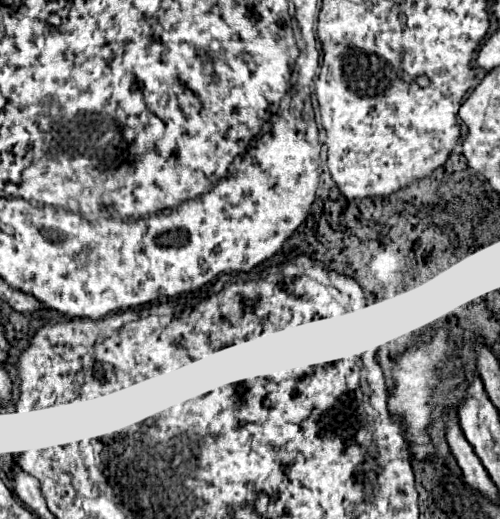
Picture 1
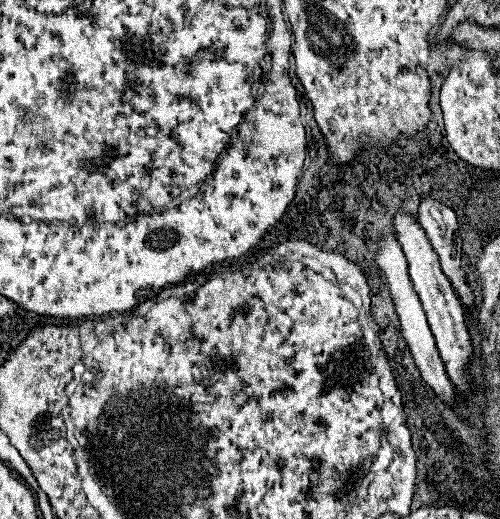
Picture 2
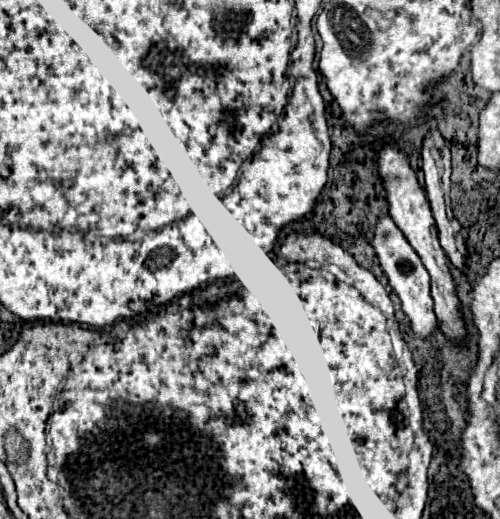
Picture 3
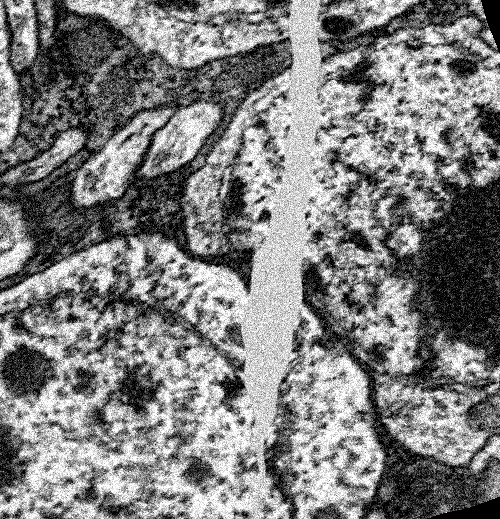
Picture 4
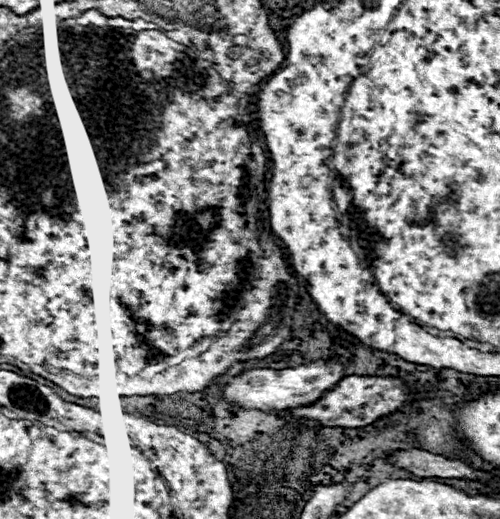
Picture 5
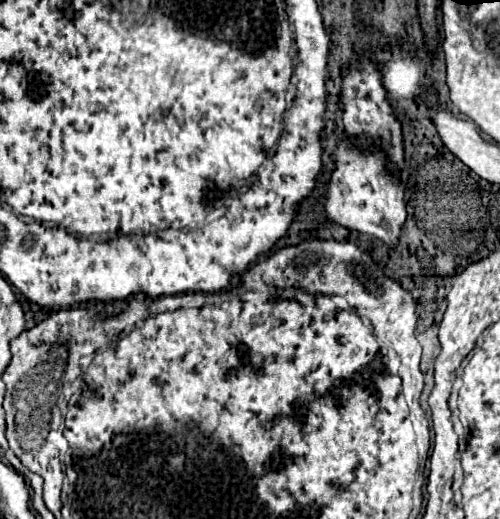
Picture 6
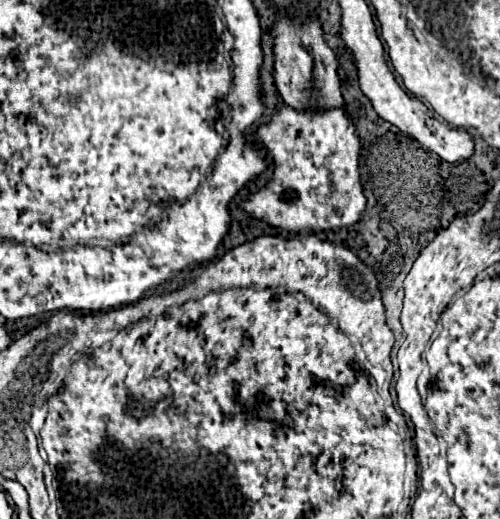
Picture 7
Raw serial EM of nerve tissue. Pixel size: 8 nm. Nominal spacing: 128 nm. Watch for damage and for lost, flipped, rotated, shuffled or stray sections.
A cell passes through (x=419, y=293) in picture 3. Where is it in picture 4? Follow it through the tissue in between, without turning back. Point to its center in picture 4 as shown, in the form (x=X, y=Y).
(x=173, y=146)

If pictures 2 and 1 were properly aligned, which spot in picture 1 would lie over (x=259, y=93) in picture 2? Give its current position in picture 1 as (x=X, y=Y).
(x=279, y=102)

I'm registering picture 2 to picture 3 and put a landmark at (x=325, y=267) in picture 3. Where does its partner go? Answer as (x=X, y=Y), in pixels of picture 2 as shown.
(x=300, y=254)

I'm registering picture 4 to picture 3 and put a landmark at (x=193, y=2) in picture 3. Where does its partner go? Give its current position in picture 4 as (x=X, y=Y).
(x=25, y=412)

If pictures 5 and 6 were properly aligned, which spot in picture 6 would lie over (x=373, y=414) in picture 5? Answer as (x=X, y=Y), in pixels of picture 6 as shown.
(x=395, y=143)

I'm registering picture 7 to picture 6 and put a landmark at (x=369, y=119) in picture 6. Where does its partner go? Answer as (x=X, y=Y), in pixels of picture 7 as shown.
(x=321, y=111)

